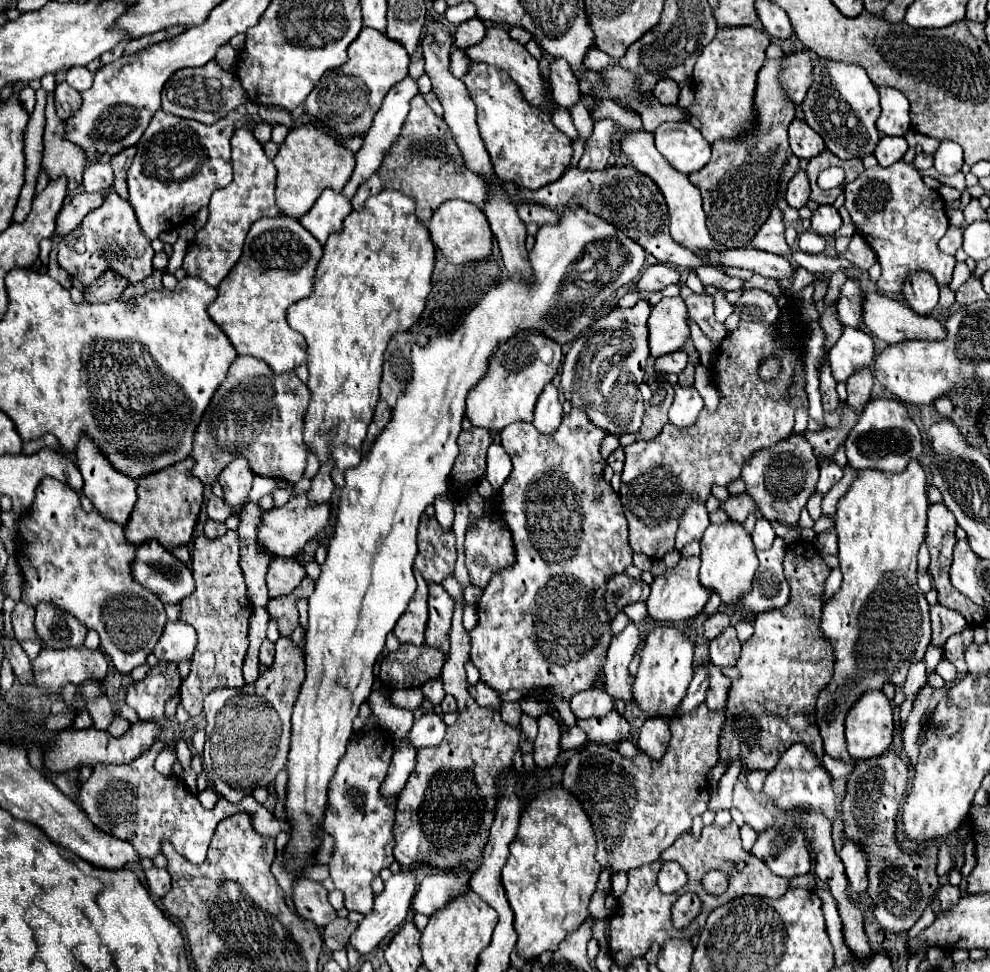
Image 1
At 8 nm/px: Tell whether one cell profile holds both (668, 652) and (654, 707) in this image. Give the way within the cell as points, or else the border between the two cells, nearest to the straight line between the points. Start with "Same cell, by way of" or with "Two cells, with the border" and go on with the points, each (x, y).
Same cell, by way of (656, 690)

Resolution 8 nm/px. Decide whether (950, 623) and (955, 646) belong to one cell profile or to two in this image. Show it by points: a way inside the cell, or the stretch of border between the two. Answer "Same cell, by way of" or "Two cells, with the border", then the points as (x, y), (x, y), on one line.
Two cells, with the border (942, 647), (951, 636), (960, 634), (969, 626)

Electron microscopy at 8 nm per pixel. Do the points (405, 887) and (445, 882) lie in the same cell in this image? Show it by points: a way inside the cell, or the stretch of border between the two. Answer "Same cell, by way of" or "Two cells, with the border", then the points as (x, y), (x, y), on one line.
Two cells, with the border (411, 908), (411, 904), (414, 895), (416, 894), (416, 889), (419, 884), (420, 878)

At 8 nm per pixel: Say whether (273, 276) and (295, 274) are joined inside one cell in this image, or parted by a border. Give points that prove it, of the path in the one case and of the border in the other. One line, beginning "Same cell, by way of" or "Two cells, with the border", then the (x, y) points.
Same cell, by way of (286, 282)

